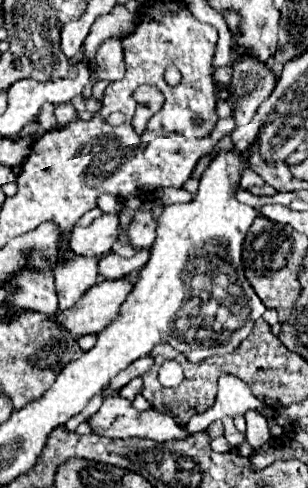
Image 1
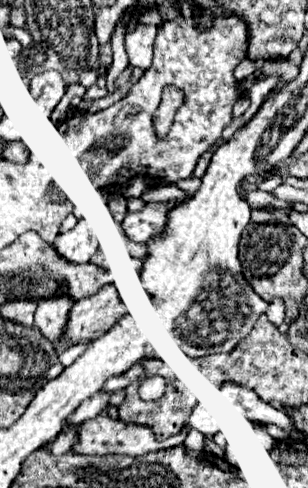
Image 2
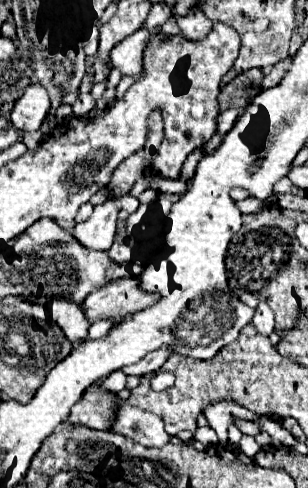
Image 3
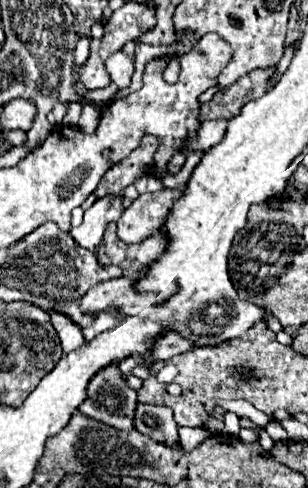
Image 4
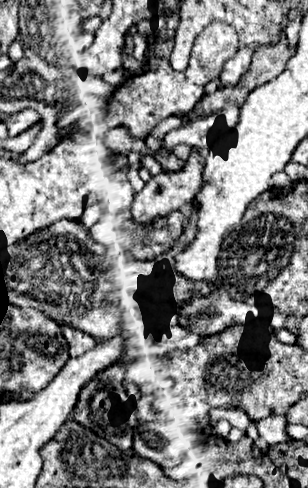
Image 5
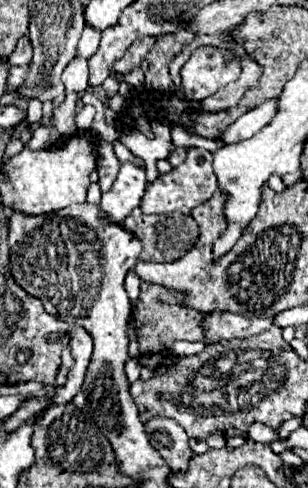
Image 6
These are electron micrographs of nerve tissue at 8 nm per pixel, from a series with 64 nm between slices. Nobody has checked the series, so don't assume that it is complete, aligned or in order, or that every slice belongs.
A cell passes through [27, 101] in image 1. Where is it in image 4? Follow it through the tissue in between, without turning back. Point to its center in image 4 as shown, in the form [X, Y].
[20, 115]

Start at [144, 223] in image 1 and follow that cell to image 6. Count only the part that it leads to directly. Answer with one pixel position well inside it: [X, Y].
[195, 182]

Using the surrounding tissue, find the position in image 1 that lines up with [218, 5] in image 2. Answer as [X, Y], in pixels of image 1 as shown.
[196, 8]

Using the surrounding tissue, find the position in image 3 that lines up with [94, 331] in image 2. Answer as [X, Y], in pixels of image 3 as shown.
[102, 321]

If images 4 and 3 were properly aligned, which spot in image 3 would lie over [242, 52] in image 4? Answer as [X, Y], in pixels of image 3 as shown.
[250, 45]

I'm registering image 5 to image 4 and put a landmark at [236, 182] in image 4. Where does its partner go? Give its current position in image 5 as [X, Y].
[244, 166]

